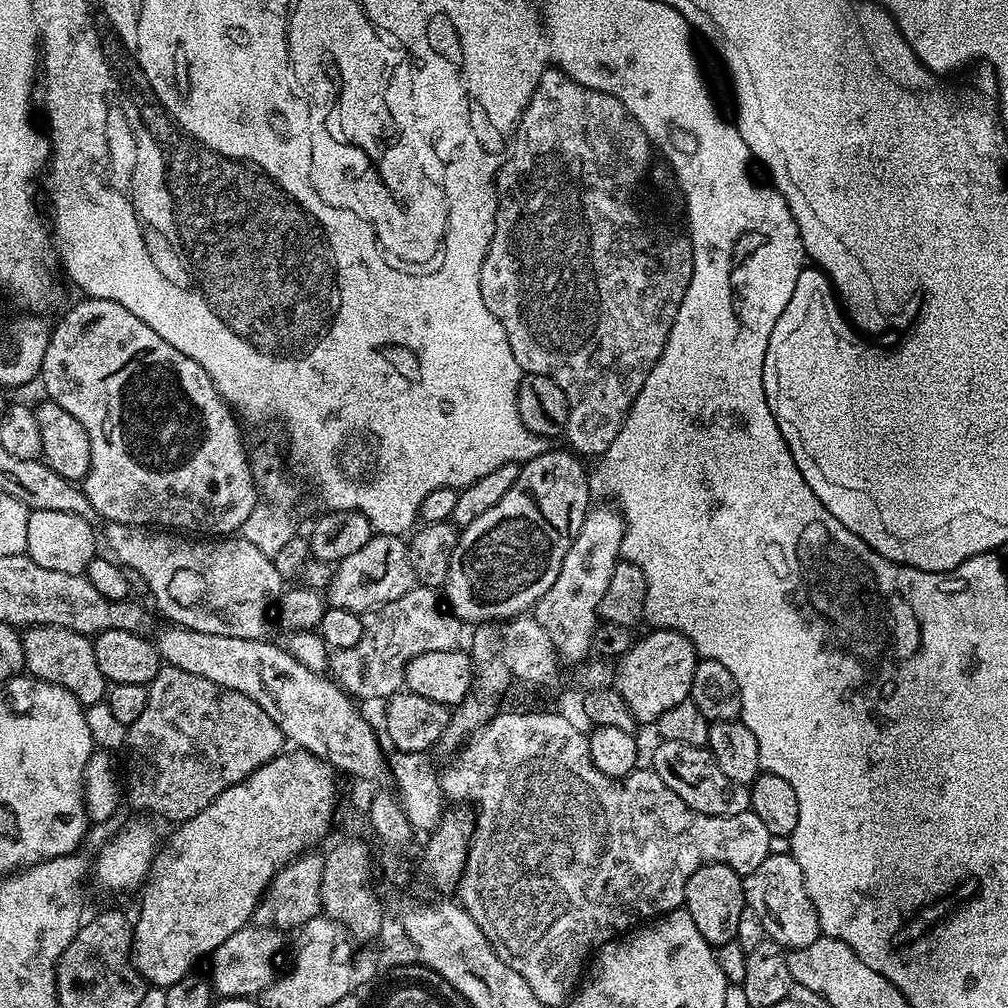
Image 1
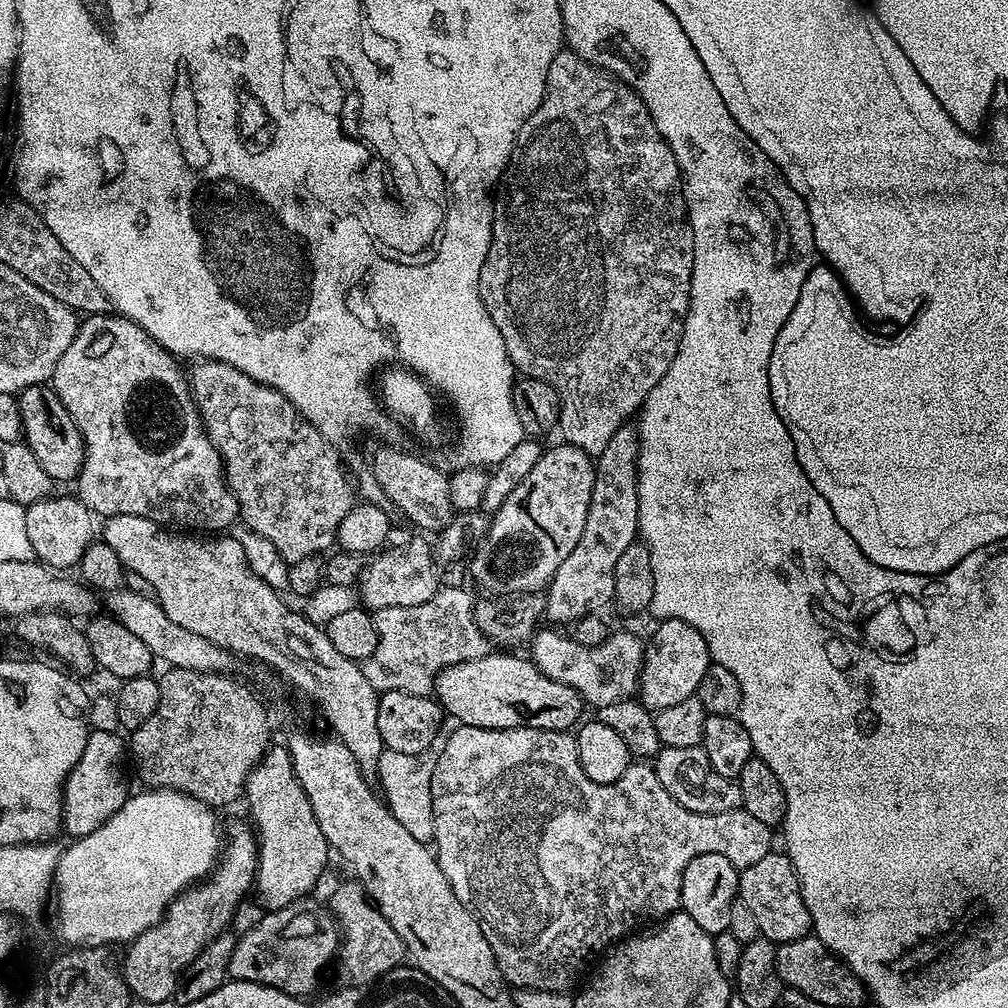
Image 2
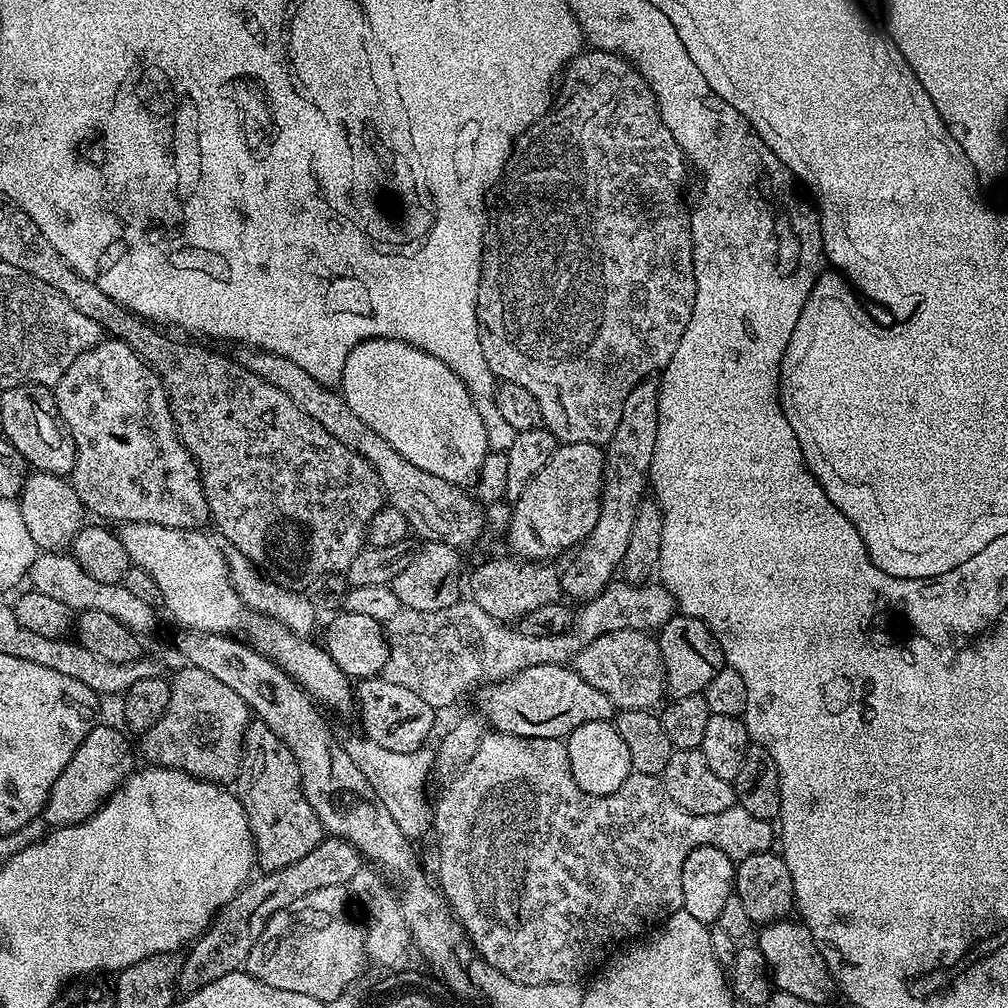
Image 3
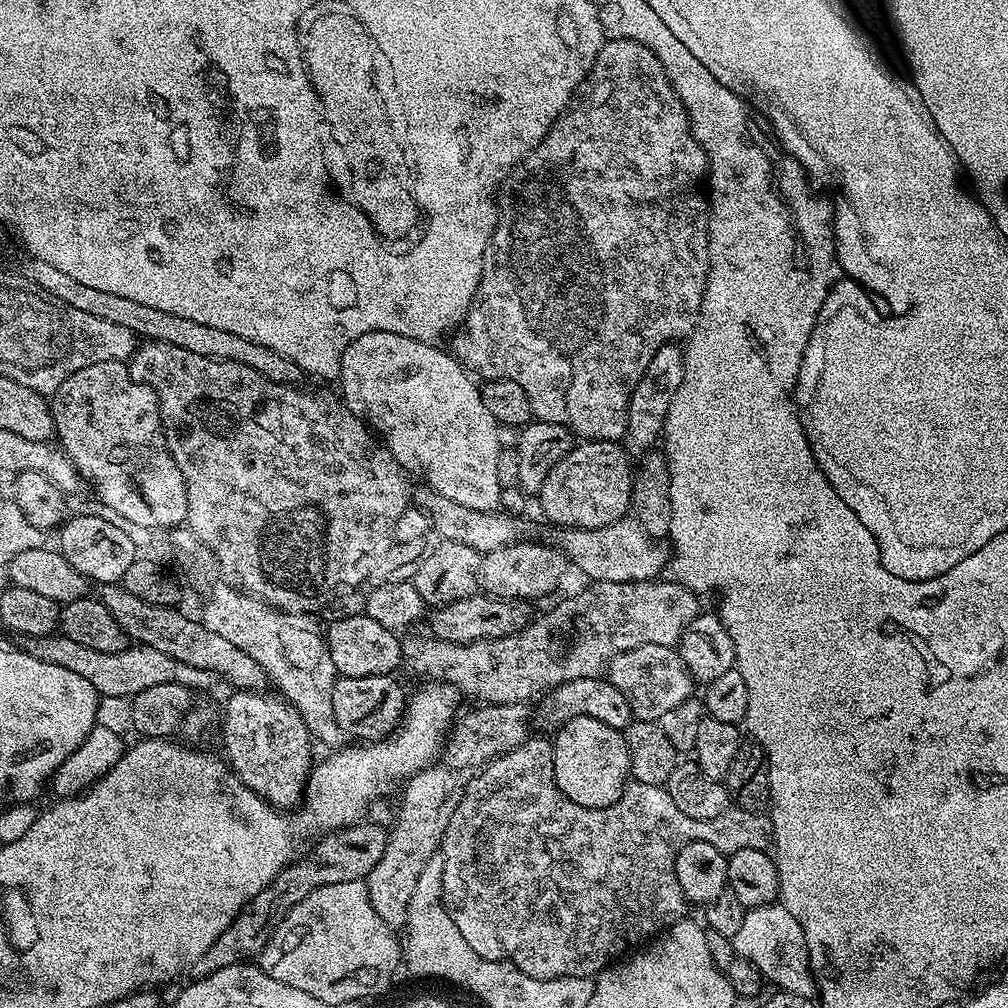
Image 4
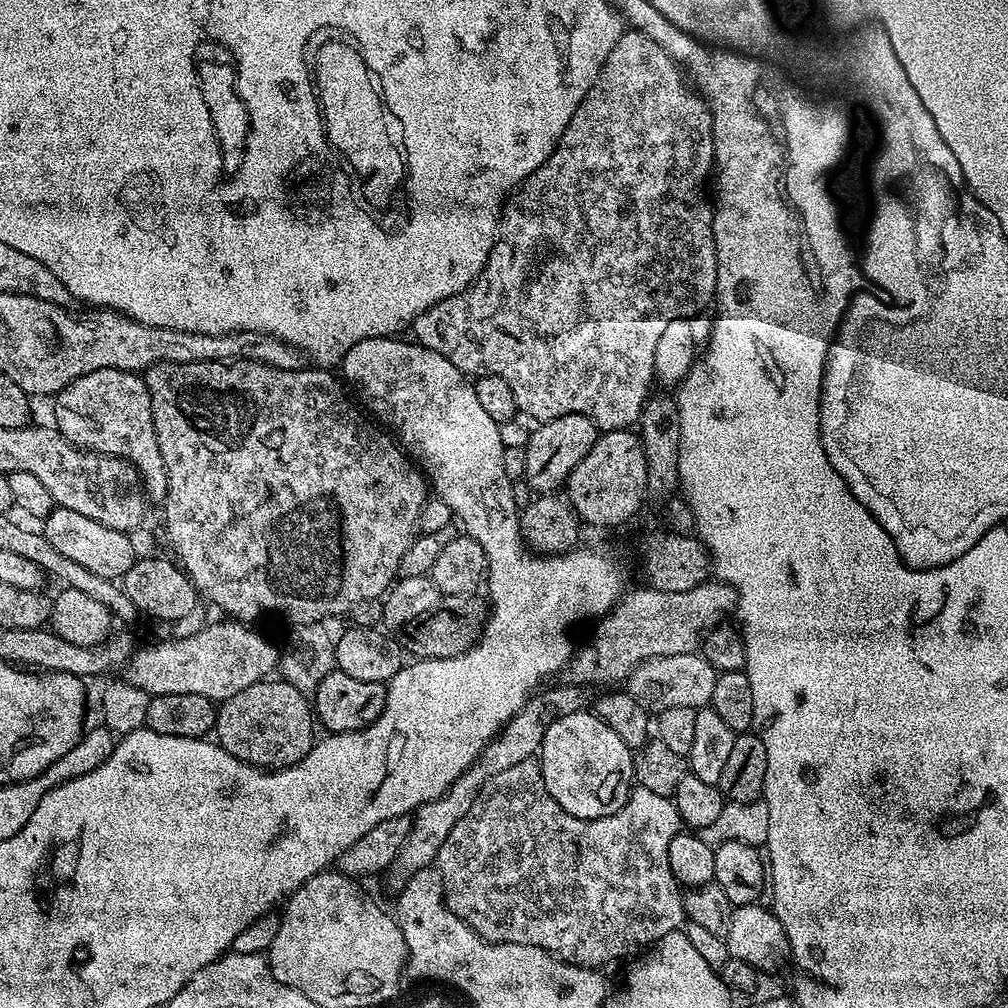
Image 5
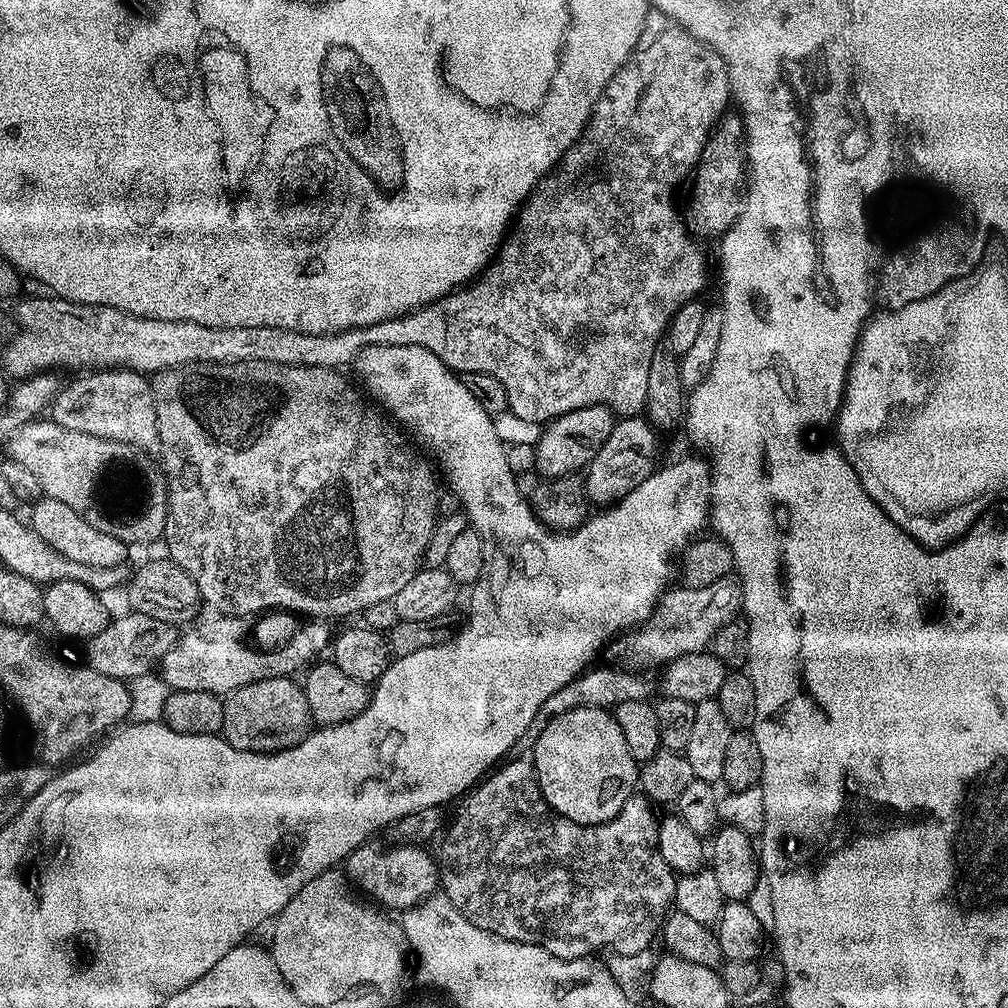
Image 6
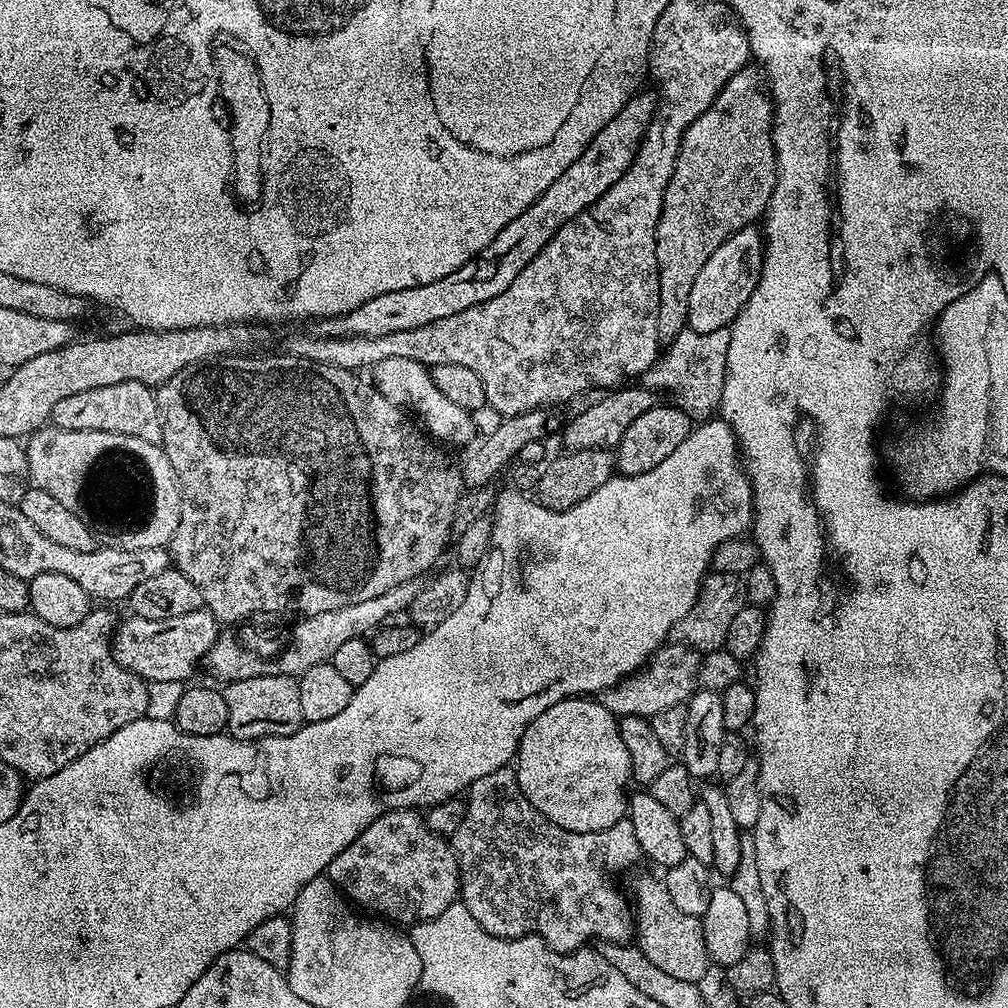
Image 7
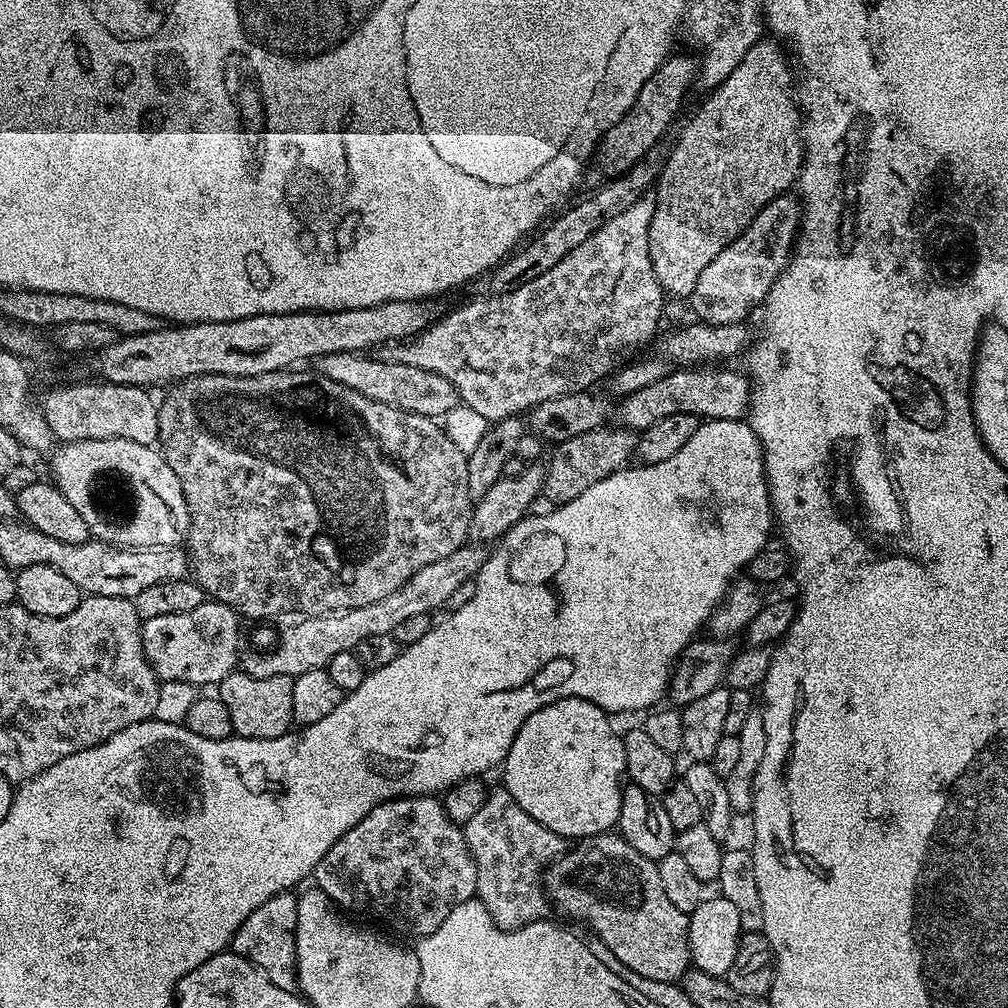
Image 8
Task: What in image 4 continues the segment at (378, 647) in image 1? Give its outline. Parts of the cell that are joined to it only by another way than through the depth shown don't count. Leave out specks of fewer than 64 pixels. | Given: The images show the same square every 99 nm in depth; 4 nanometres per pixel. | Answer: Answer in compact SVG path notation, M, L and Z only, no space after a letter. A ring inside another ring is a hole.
M668 578L643 580L642 582L589 583L577 596L561 602L545 616L537 615L527 631L520 635L495 640L473 640L471 644L455 644L437 640L431 634L412 636L402 644L402 664L416 676L429 676L432 682L447 684L453 689L473 696L476 702L490 704L518 704L528 702L531 696L539 697L560 684L574 682L574 678L600 678L605 675L608 664L618 654L634 650L638 646L653 644L667 648L679 645L682 634L696 622L702 608L697 593L679 582Z

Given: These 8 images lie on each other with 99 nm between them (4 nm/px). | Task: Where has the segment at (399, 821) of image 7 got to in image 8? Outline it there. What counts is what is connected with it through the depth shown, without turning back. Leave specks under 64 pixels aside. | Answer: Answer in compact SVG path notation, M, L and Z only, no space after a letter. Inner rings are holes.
M399 796L396 800L387 800L378 806L374 806L374 810L370 810L362 818L362 822L358 822L358 826L346 830L346 834L342 834L342 838L338 838L338 842L334 842L334 846L330 846L330 850L326 850L326 858L322 858L322 862L318 862L316 867L314 884L315 887L322 890L322 894L330 897L333 904L341 909L347 910L349 908L352 912L361 912L364 916L373 916L374 919L381 920L385 924L385 926L383 925L385 929L393 928L393 930L388 930L399 934L401 937L419 938L434 934L434 930L438 930L438 926L442 926L442 922L446 922L446 914L450 914L450 910L454 910L454 906L462 906L462 902L476 896L476 867L474 866L474 858L466 846L466 838L461 825L456 824L448 817L443 803L436 796Z

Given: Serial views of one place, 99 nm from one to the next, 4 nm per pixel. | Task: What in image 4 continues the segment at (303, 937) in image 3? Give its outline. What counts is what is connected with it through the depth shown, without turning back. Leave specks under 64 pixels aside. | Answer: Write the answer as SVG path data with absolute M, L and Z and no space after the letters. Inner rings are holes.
M365 881L334 882L334 886L322 886L306 894L302 902L288 910L261 950L258 966L270 974L270 978L286 982L286 986L294 986L294 990L306 990L306 994L318 998L318 1002L326 1002L329 1006L347 1006L351 997L376 992L397 975L402 964L402 944L396 936L397 933L382 922L382 918L378 918Z

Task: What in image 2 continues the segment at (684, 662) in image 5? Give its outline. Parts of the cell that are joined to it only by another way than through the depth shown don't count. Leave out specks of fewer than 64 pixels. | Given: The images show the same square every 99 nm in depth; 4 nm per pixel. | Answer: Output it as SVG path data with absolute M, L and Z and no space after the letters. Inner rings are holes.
M541 627L530 641L530 659L554 682L570 686L584 699L585 705L598 710L637 695L640 686L640 671L644 665L645 641L639 640L632 632L613 631L601 645L584 646L572 640L571 635L555 632L552 628Z

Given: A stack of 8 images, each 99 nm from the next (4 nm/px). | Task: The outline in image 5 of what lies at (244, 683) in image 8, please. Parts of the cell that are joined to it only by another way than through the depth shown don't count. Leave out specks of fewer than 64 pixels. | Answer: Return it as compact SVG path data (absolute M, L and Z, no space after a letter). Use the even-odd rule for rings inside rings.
M269 678L254 682L254 686L246 686L246 690L238 690L234 698L223 701L219 705L216 714L216 727L214 729L215 743L225 748L234 758L238 758L247 764L253 764L256 768L275 770L294 766L311 750L318 732L314 727L314 708L309 697L290 686L283 678Z

